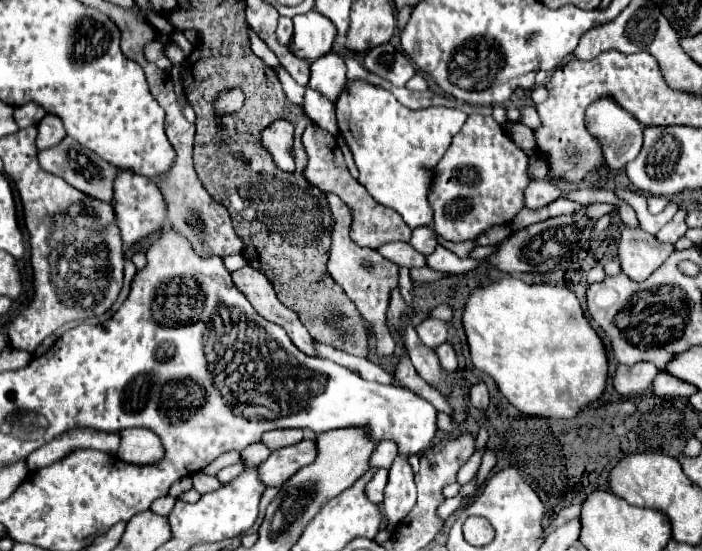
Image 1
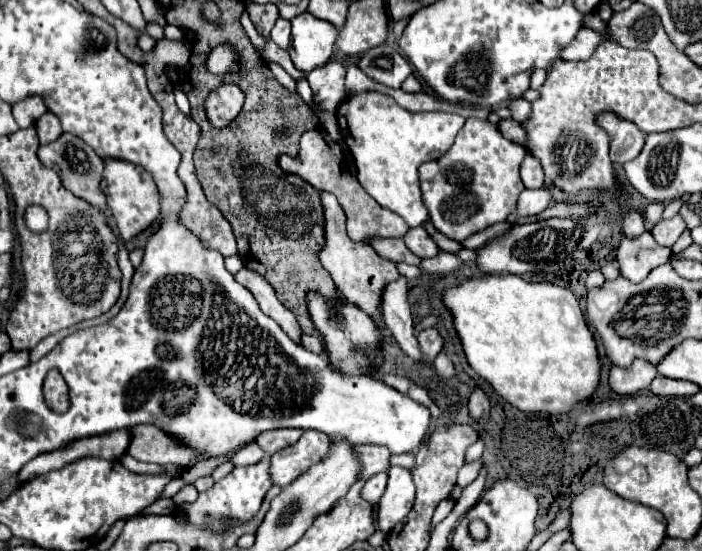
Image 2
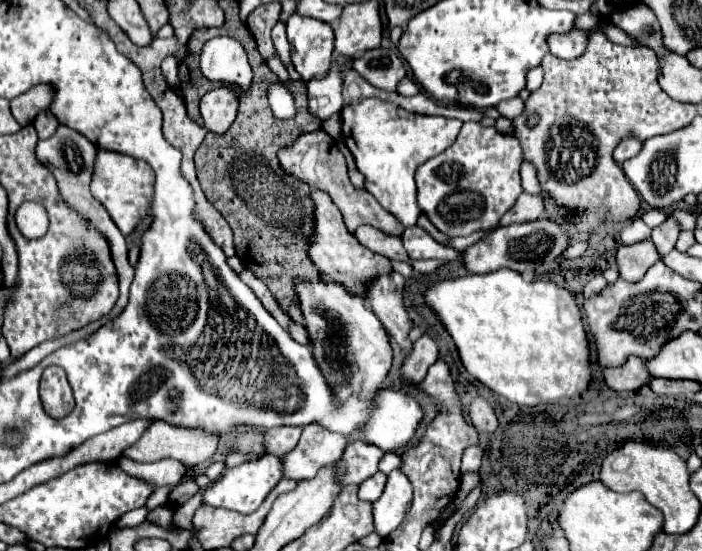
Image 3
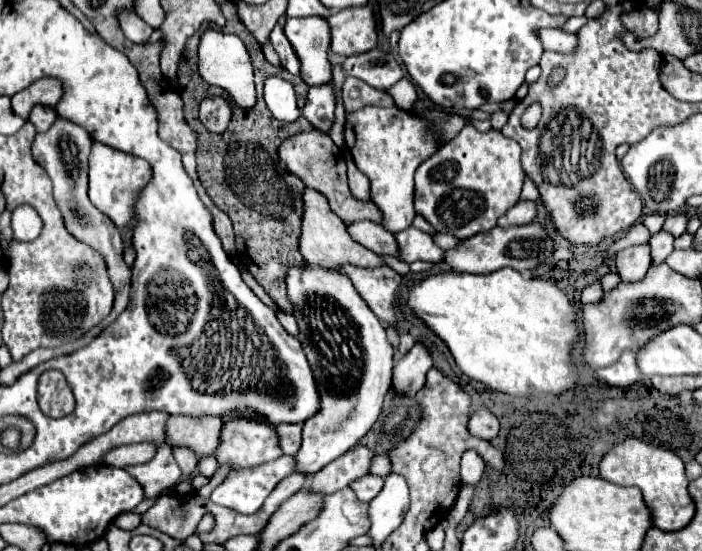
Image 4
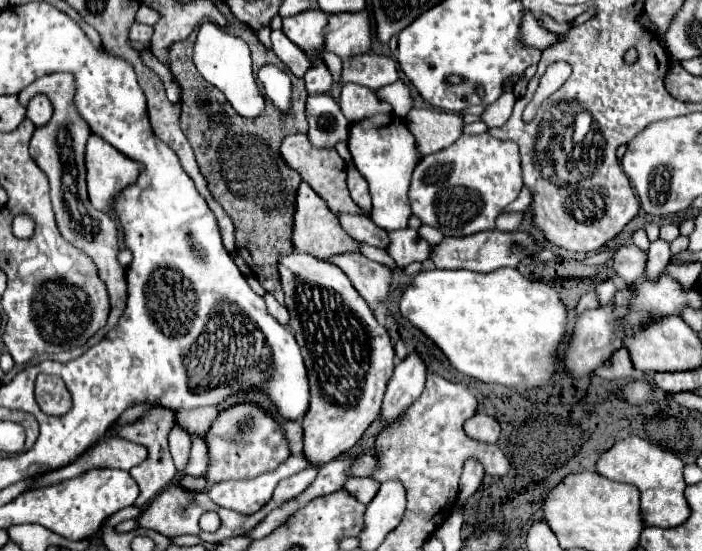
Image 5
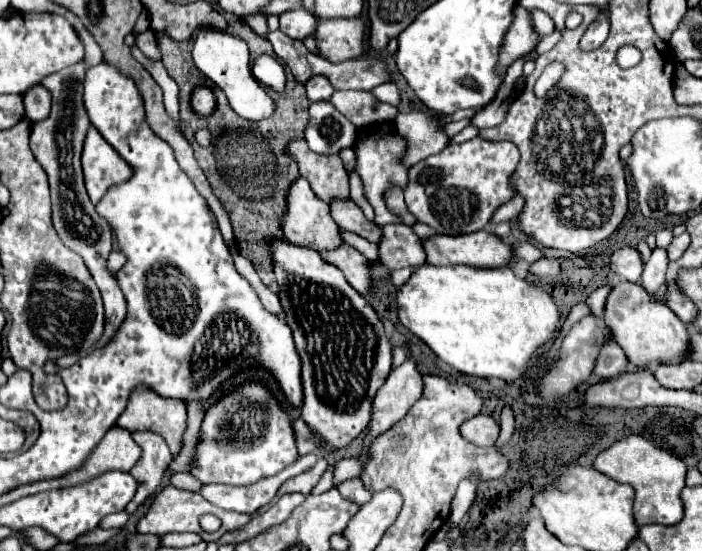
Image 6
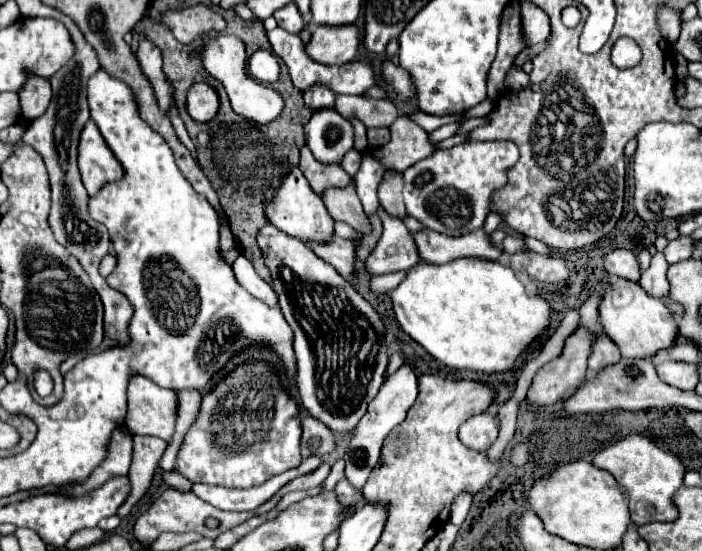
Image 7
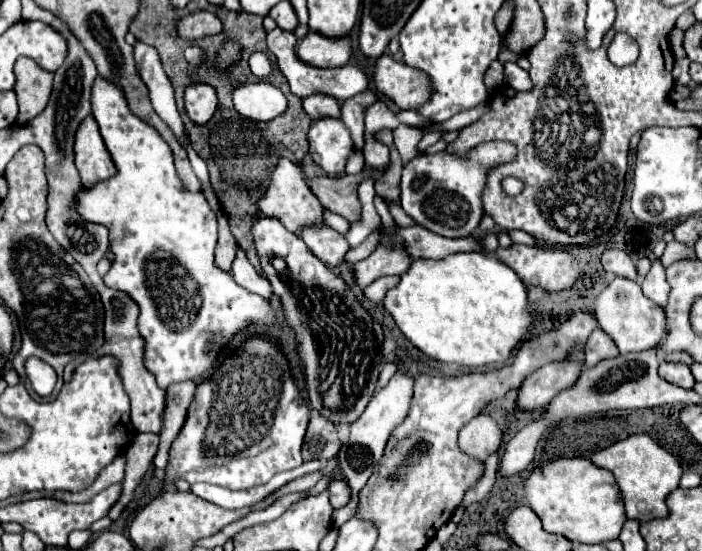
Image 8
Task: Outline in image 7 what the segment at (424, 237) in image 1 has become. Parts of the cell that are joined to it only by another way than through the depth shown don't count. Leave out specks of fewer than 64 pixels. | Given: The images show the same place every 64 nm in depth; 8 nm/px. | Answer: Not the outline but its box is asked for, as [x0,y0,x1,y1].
[366,210,420,274]

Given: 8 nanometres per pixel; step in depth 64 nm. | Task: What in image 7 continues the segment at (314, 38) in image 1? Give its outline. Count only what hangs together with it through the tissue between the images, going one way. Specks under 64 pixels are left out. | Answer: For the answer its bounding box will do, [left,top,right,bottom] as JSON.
[274,6,334,110]

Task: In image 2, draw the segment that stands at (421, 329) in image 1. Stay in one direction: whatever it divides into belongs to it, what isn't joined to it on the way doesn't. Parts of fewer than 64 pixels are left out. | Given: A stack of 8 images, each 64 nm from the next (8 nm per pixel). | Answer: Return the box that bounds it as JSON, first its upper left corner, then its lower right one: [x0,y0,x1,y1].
[418,328,442,360]

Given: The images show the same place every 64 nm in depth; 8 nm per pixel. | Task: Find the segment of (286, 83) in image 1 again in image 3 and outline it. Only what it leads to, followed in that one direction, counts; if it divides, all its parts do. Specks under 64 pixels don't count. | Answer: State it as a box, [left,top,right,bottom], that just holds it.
[266,56,290,84]

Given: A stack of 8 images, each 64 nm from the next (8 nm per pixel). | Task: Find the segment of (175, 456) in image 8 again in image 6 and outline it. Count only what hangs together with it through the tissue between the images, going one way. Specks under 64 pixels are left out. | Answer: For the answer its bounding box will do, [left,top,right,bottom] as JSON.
[192,382,298,486]

